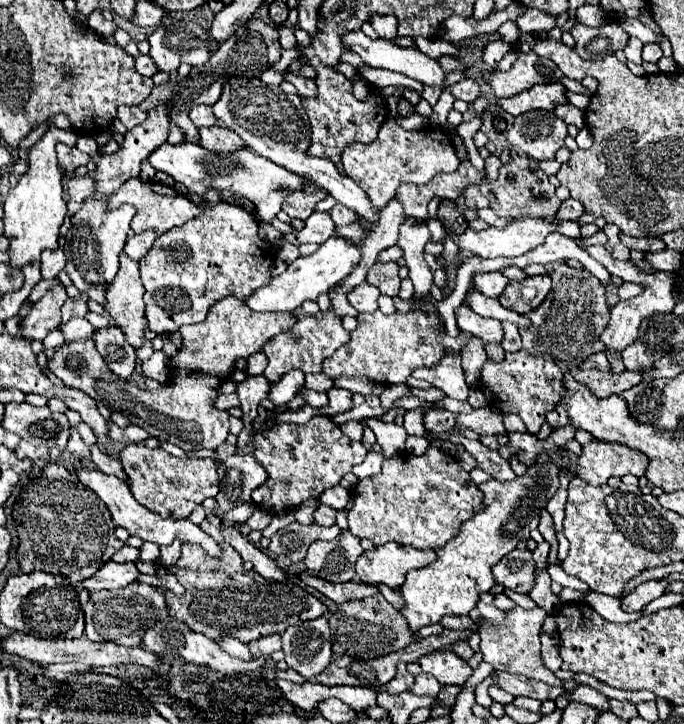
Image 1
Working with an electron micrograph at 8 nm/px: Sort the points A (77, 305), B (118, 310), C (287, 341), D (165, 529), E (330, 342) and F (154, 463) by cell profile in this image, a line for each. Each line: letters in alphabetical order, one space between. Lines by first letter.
A
B
C E
D
F

